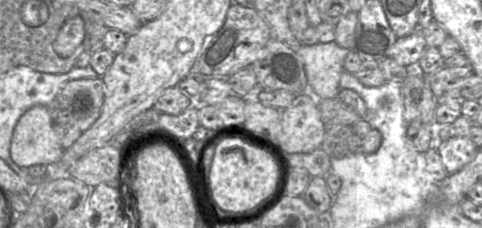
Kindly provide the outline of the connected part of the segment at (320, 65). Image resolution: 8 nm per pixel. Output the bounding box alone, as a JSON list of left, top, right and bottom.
[296,42,350,100]

